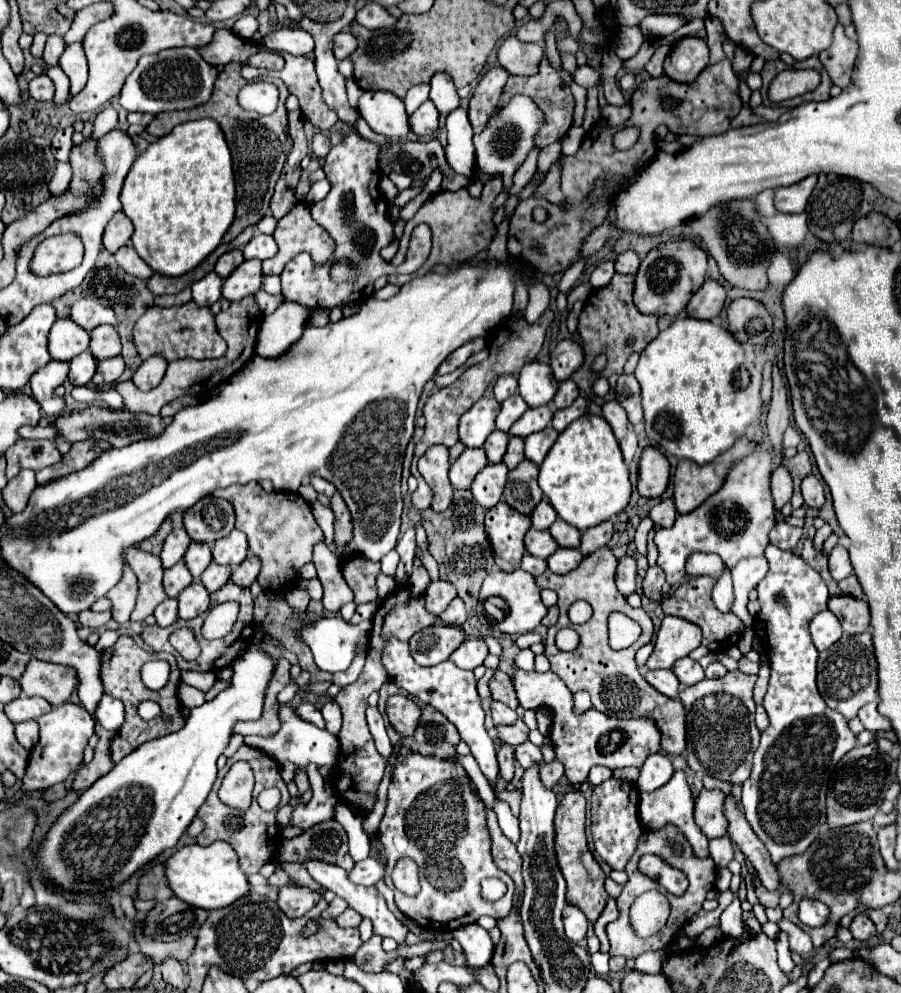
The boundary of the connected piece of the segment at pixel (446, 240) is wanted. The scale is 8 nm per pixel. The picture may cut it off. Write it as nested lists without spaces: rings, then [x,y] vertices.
[[[490,180],[484,184],[482,198],[474,200],[468,196],[468,190],[462,188],[458,192],[436,192],[432,194],[422,208],[414,214],[412,220],[406,222],[404,234],[412,234],[416,224],[432,224],[432,264],[452,266],[458,260],[468,260],[476,256],[482,248],[486,248],[496,232],[492,224],[492,202],[500,194],[502,180]]]

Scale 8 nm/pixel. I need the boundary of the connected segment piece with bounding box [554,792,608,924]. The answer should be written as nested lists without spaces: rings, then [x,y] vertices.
[[[570,792],[562,798],[562,802],[558,804],[556,810],[556,818],[554,818],[554,828],[556,828],[556,856],[558,856],[558,864],[560,870],[568,882],[568,902],[578,904],[584,912],[590,924],[594,924],[606,902],[608,902],[608,892],[604,890],[604,880],[606,874],[602,872],[600,864],[594,860],[594,856],[590,854],[588,846],[586,846],[586,834],[584,834],[584,808],[586,808],[586,800],[580,792]]]

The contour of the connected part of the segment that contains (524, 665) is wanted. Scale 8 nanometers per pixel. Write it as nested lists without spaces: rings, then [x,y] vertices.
[[[520,650],[520,654],[516,656],[516,664],[522,668],[522,670],[534,670],[534,654],[532,650]]]

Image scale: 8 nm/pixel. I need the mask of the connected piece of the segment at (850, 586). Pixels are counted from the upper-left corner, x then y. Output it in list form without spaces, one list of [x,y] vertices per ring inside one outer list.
[[[850,574],[848,578],[844,578],[838,586],[840,586],[842,594],[850,594],[854,598],[862,598],[864,596],[864,592],[862,592],[862,588],[860,588],[860,584],[858,584],[858,580],[856,580],[854,574]]]

